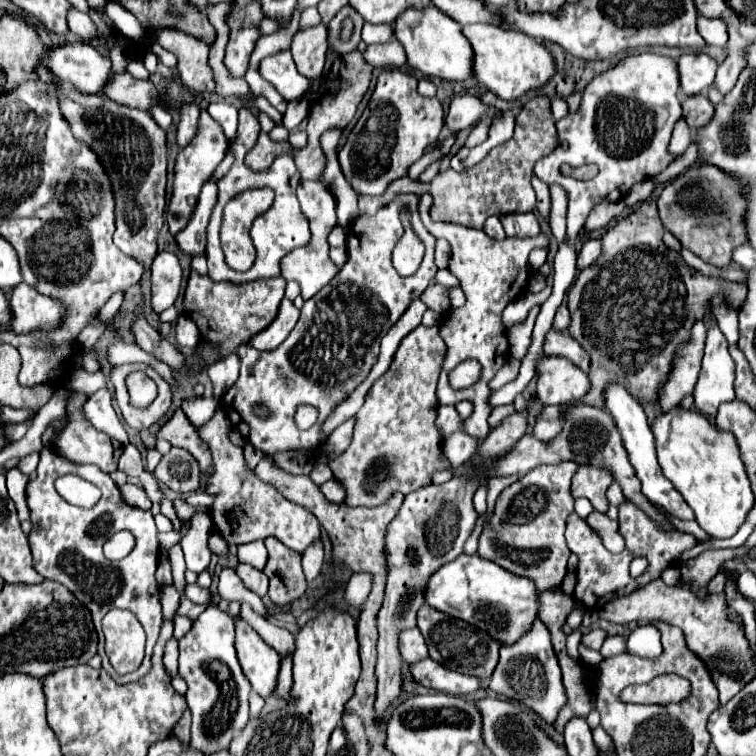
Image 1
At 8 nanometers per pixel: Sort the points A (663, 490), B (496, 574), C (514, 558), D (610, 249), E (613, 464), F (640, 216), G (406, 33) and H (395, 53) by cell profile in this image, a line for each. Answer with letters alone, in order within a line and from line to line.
A
B
C
D F
E
G
H

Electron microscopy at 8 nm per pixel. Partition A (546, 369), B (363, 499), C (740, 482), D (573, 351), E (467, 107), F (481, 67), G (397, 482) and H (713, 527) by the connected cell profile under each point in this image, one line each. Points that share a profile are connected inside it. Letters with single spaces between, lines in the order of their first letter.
A
B G
C H
D
E
F

